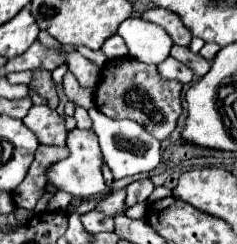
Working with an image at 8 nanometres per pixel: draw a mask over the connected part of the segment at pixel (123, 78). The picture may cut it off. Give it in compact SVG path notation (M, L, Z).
M116 58L108 60L100 72L100 82L96 86L96 108L108 118L134 120L142 124L154 138L166 140L174 128L176 120L182 114L182 84L178 80L166 80L158 74L156 66L142 64L134 58Z

